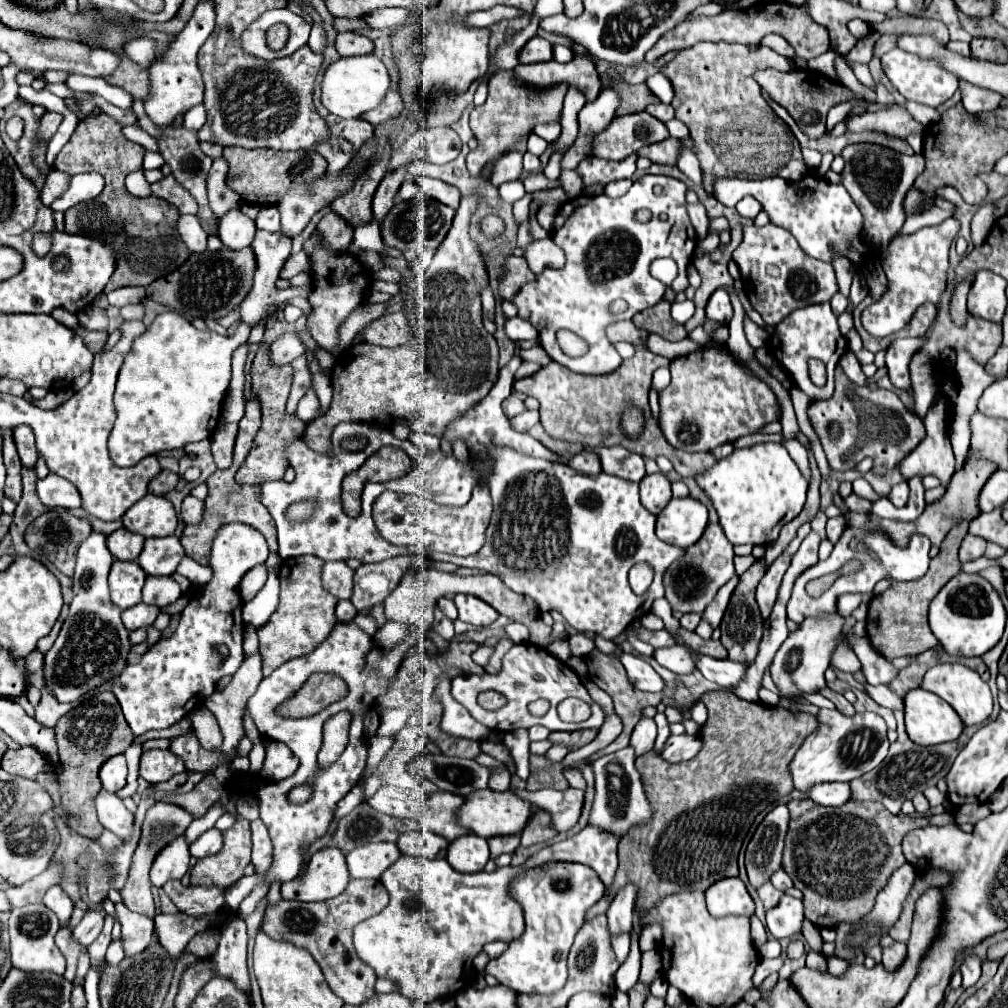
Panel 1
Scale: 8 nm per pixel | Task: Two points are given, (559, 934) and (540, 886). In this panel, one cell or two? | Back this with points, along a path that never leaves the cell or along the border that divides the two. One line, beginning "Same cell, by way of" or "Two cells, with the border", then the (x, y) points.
Same cell, by way of (550, 909)

